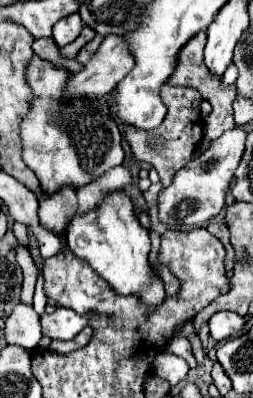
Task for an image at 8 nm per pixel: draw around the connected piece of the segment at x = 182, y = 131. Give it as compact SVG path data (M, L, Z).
M165 84L161 88L161 98L163 98L163 104L169 110L167 116L165 116L165 122L157 130L149 130L149 132L127 126L125 140L129 142L135 160L155 166L161 184L167 186L167 184L171 184L173 174L177 170L181 170L191 160L197 144L201 142L201 138L203 138L203 120L201 120L201 114L199 114L201 96L195 92L195 88Z

